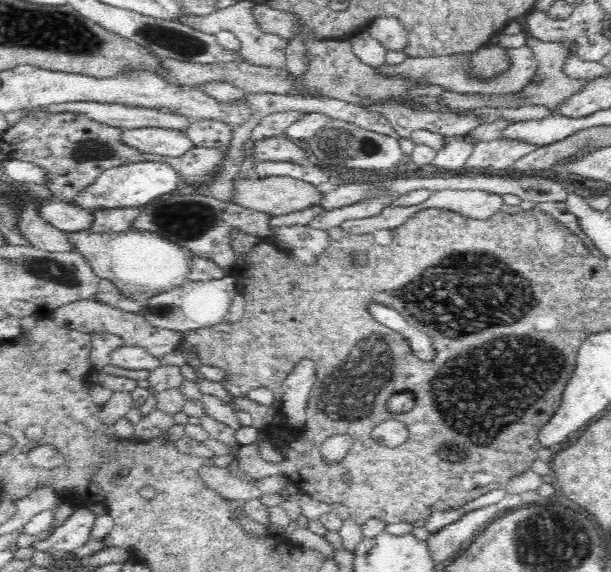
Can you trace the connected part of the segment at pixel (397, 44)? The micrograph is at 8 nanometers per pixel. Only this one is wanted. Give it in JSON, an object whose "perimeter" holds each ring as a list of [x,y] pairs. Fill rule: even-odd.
{"perimeter":[[[379,16],[365,28],[368,33],[378,40],[385,50],[404,52],[407,46],[407,30],[396,16]]]}

